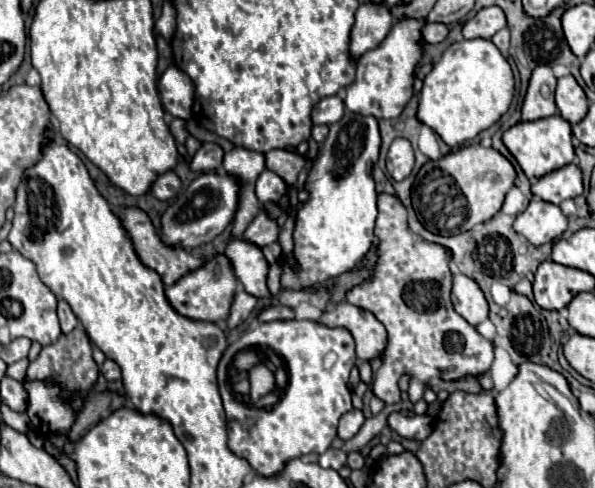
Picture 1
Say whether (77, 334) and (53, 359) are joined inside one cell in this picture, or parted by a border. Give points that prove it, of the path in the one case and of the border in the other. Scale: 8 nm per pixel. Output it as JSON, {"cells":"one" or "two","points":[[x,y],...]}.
{"cells":"one","points":[[65,347]]}

